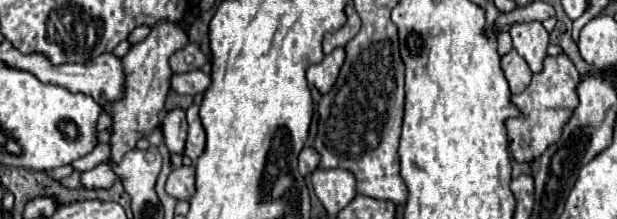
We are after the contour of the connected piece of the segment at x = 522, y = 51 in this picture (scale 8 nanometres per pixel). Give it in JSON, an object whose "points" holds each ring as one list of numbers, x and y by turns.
{"points":[[539,21,517,23,509,33,513,39,513,49,527,61,533,73,539,73,543,69,543,59,547,57,549,45,549,33,545,27]]}

